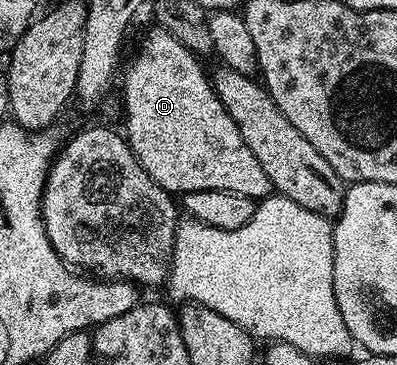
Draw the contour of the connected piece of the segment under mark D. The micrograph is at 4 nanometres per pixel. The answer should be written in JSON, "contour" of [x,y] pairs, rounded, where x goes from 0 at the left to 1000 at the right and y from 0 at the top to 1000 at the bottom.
{"contour":[[[401,74],[363,101],[353,137],[332,156],[322,192],[312,200],[312,348],[325,403],[370,479],[436,534],[461,534],[479,523],[589,523],[662,545],[688,526],[660,447],[640,436],[640,414],[620,403],[620,381],[599,370],[589,326],[559,293],[526,203],[501,178],[496,148],[479,142],[436,96]]]}

